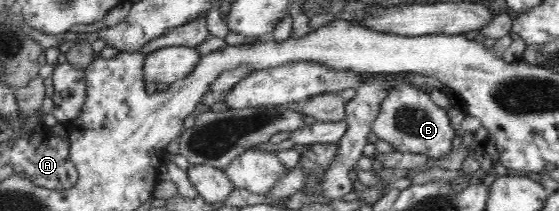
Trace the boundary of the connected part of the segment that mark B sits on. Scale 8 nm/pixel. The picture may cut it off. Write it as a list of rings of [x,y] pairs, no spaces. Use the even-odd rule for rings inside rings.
[[[399,83],[389,91],[380,105],[380,112],[373,121],[371,132],[379,139],[391,143],[395,151],[421,153],[434,160],[441,159],[451,151],[451,141],[456,136],[447,111],[435,105],[425,89],[409,83]]]

